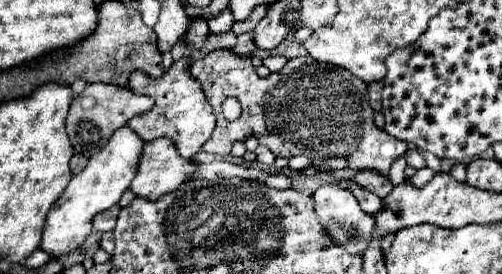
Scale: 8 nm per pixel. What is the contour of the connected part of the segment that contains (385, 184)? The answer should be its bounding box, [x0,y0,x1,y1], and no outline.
[354,171,392,197]

